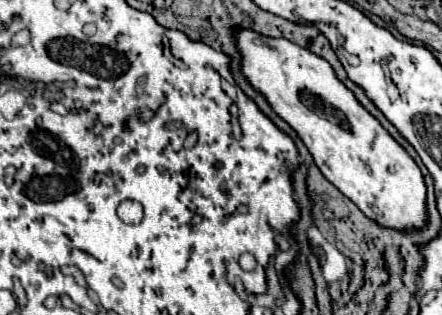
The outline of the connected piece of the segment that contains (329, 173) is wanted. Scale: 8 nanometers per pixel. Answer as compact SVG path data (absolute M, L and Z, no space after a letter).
M234 29L234 37L242 55L242 75L298 133L322 175L380 225L422 227L426 187L418 165L338 81L330 63L288 39L262 37L252 29Z

